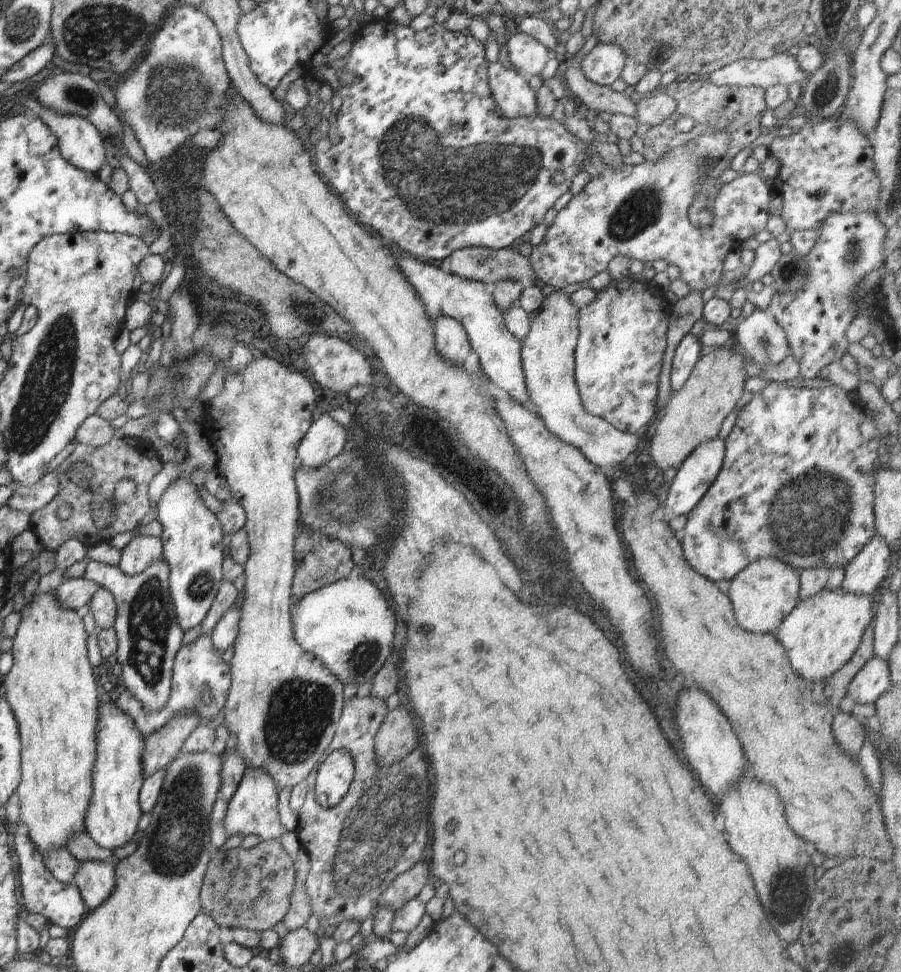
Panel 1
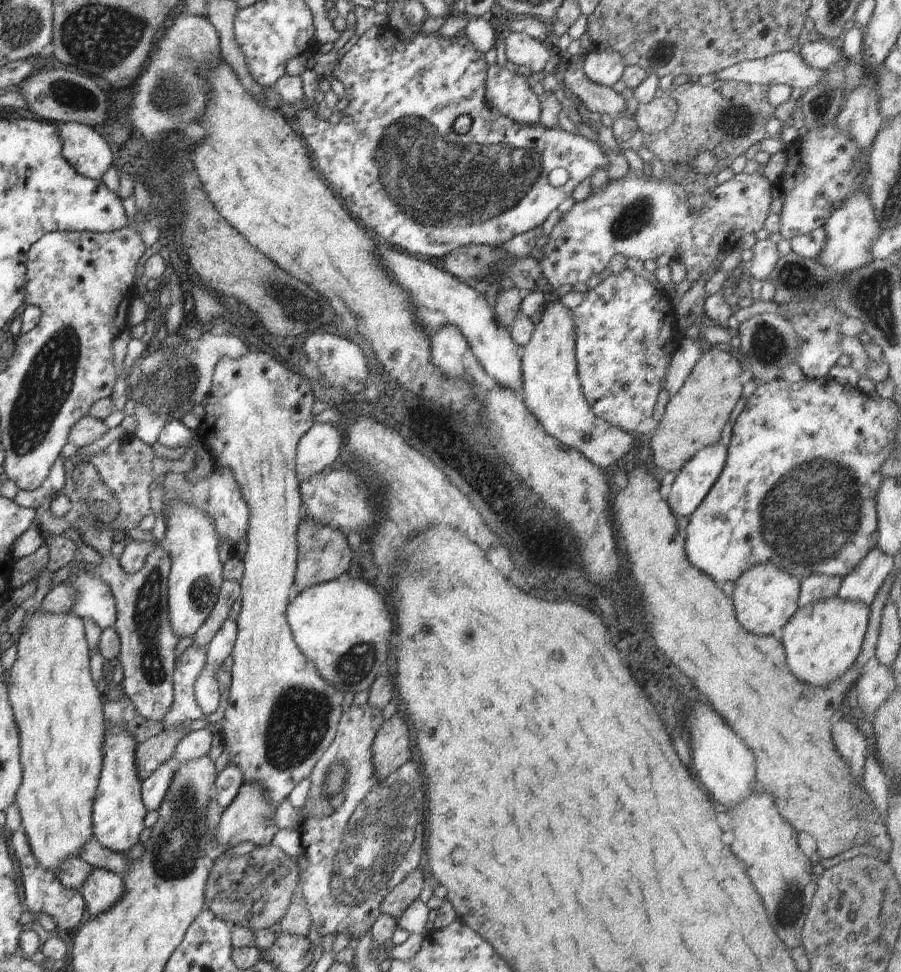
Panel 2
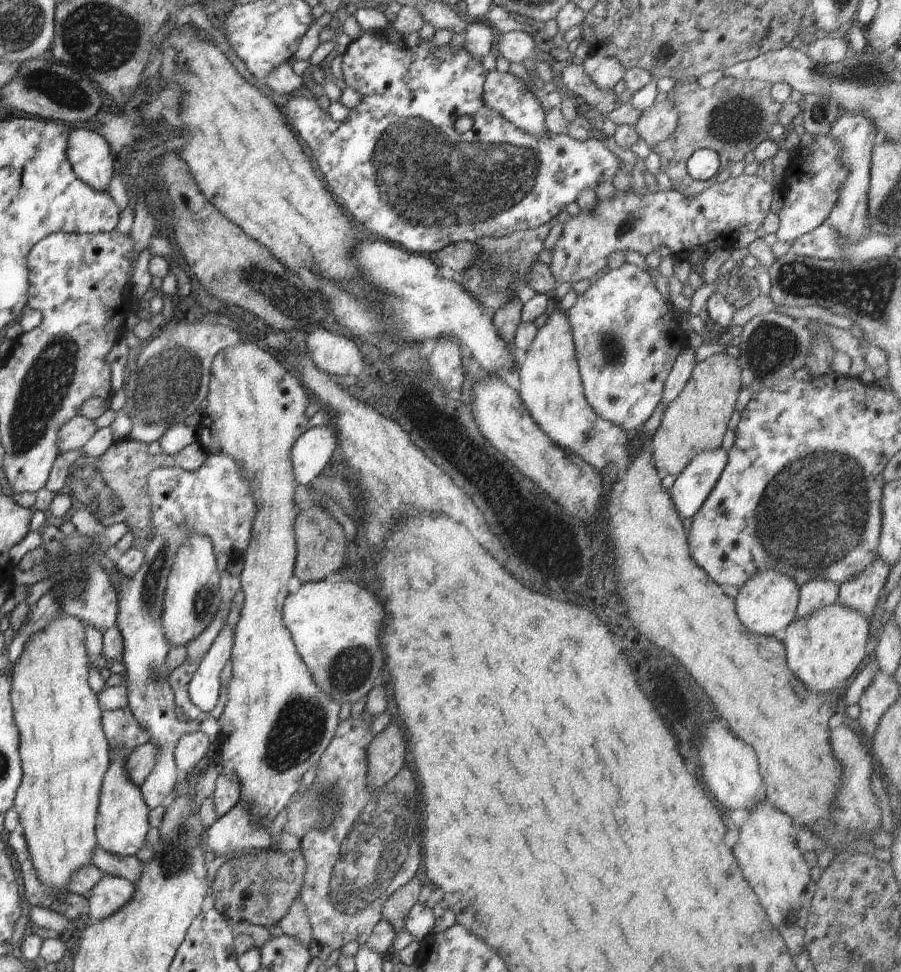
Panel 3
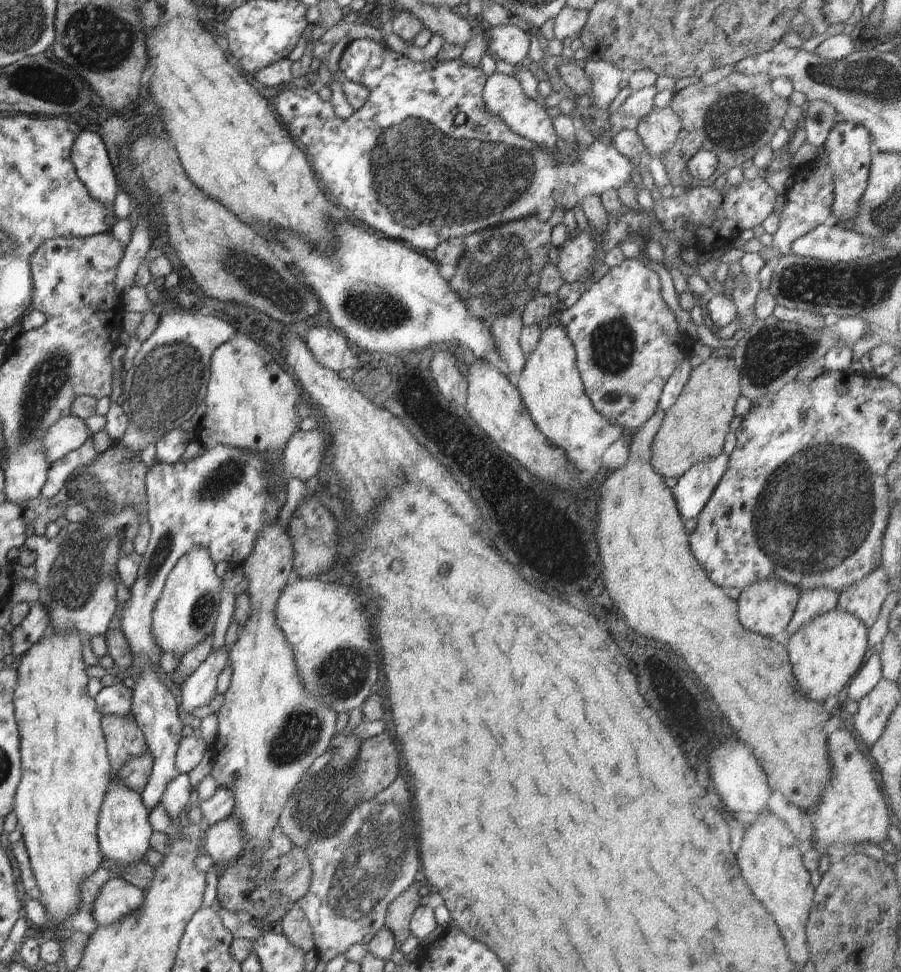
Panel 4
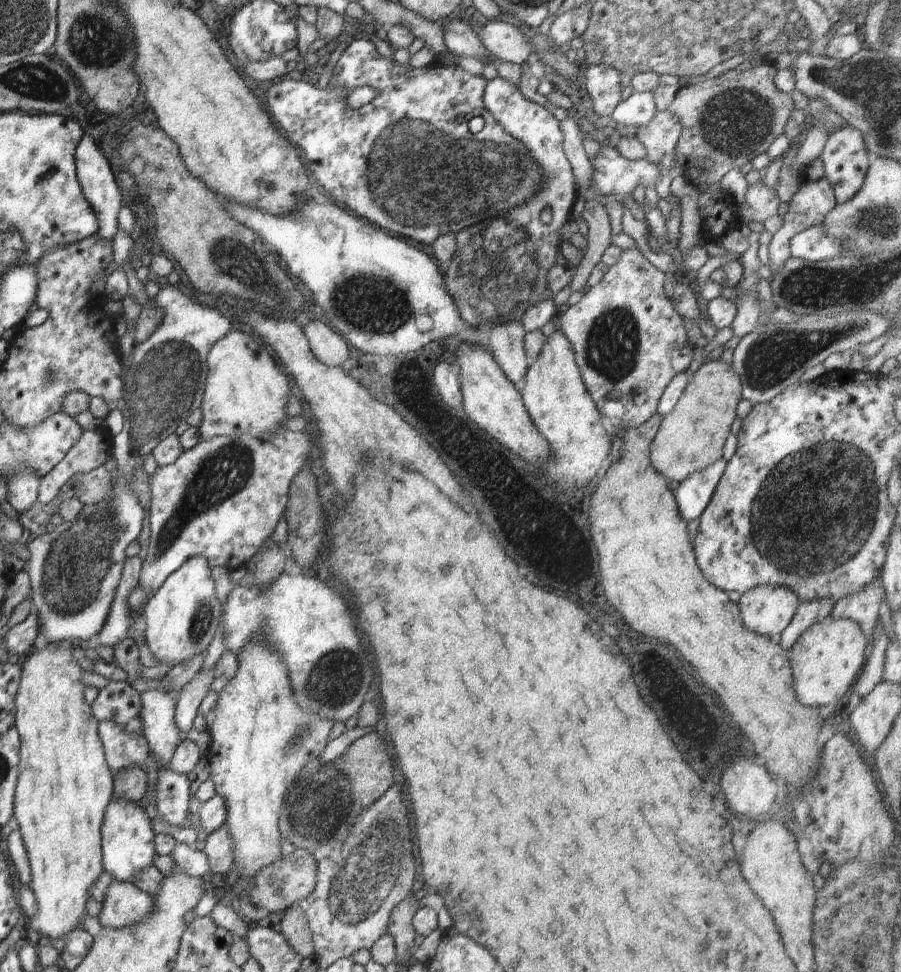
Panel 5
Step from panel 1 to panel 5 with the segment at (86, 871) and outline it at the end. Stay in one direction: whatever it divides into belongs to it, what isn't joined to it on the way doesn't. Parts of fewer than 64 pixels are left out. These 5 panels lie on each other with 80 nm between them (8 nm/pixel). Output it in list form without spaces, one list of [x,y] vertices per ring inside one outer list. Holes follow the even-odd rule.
[[[116,882],[108,886],[104,906],[98,918],[102,927],[118,929],[140,924],[156,910],[154,898],[131,882]]]

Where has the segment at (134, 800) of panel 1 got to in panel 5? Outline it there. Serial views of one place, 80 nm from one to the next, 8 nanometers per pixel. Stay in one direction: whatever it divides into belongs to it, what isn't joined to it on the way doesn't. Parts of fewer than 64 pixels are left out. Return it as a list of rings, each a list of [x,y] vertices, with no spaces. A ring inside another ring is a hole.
[[[113,797],[104,812],[102,822],[102,857],[104,870],[112,876],[112,881],[133,882],[140,872],[150,868],[156,855],[152,821],[145,810],[134,802]]]

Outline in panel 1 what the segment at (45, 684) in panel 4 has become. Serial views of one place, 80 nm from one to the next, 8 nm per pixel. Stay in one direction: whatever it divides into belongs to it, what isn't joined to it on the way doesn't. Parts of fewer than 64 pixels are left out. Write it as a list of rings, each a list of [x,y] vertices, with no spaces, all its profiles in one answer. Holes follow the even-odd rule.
[[[54,591],[41,593],[37,596],[33,595],[31,601],[27,600],[26,605],[21,610],[21,620],[16,634],[10,640],[12,648],[10,654],[13,656],[13,663],[10,672],[2,678],[2,686],[5,691],[4,697],[11,706],[12,714],[16,717],[21,740],[21,781],[17,791],[20,803],[21,823],[26,824],[29,828],[29,837],[34,842],[35,847],[42,853],[50,852],[60,847],[65,848],[66,841],[70,835],[84,831],[84,815],[87,811],[89,798],[92,794],[92,768],[94,768],[96,758],[96,723],[98,718],[97,706],[98,702],[98,682],[95,669],[89,661],[87,655],[87,634],[84,629],[84,621],[76,613],[75,610],[64,608],[54,594]]]

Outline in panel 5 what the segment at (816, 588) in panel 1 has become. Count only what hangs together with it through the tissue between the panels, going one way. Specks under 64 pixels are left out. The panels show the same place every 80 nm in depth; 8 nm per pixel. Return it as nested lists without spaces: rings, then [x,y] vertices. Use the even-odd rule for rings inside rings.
[[[816,598],[816,600],[812,600],[812,602],[800,601],[796,616],[792,618],[792,622],[790,622],[788,627],[781,633],[780,646],[782,646],[784,650],[789,651],[792,646],[798,642],[798,638],[800,638],[804,632],[829,617],[834,604],[835,602],[830,600],[830,598]]]

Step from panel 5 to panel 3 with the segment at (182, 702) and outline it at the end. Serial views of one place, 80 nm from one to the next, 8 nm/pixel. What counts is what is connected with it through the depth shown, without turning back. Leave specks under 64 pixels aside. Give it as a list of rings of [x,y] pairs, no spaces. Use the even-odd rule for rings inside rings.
[[[228,624],[222,627],[189,682],[189,699],[205,713],[213,711],[218,704],[221,672],[231,658],[234,631]]]

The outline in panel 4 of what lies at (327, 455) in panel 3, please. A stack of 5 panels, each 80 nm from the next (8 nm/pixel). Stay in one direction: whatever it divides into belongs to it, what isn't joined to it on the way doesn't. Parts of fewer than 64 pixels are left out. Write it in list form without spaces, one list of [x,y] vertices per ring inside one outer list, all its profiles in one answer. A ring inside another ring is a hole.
[[[318,427],[311,431],[296,430],[290,440],[286,442],[279,466],[274,467],[271,463],[263,460],[261,455],[249,453],[247,450],[235,449],[234,446],[218,444],[205,451],[194,460],[187,463],[158,463],[149,467],[145,476],[145,487],[147,492],[146,506],[148,506],[147,519],[151,527],[151,535],[143,559],[140,563],[136,580],[129,588],[130,598],[121,605],[121,617],[119,626],[125,634],[126,640],[131,650],[132,662],[130,666],[138,668],[139,675],[134,677],[134,687],[132,689],[131,714],[135,718],[135,723],[139,730],[144,733],[145,743],[153,756],[153,767],[148,777],[146,786],[141,792],[141,799],[144,806],[151,811],[161,804],[161,800],[166,790],[167,784],[172,782],[179,775],[179,770],[175,767],[175,756],[179,747],[179,742],[189,730],[183,723],[180,714],[180,707],[176,704],[174,695],[168,687],[160,680],[162,670],[157,663],[160,660],[163,650],[155,641],[152,634],[153,610],[157,600],[161,597],[163,588],[167,582],[169,572],[174,568],[178,559],[186,554],[191,548],[204,547],[208,549],[212,560],[218,562],[228,562],[230,566],[242,565],[249,557],[254,548],[254,543],[260,529],[264,524],[273,523],[278,518],[278,513],[286,502],[286,484],[289,478],[298,478],[302,482],[314,478],[320,470],[322,459],[328,455],[327,434],[324,428]]]

